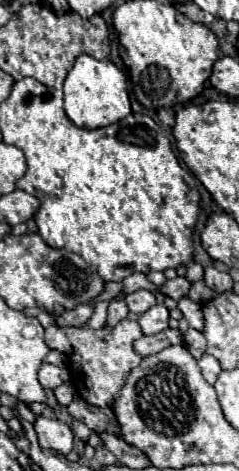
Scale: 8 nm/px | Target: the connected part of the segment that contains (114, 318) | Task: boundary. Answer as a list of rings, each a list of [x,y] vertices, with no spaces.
[[[115,298],[109,302],[109,316],[107,316],[107,324],[109,326],[115,326],[119,320],[125,320],[127,318],[127,304],[123,298]]]

